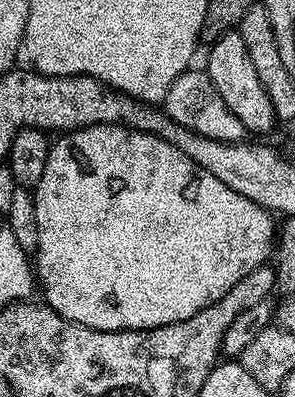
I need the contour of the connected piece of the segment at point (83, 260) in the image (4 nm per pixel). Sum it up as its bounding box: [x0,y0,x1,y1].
[34,124,278,330]

